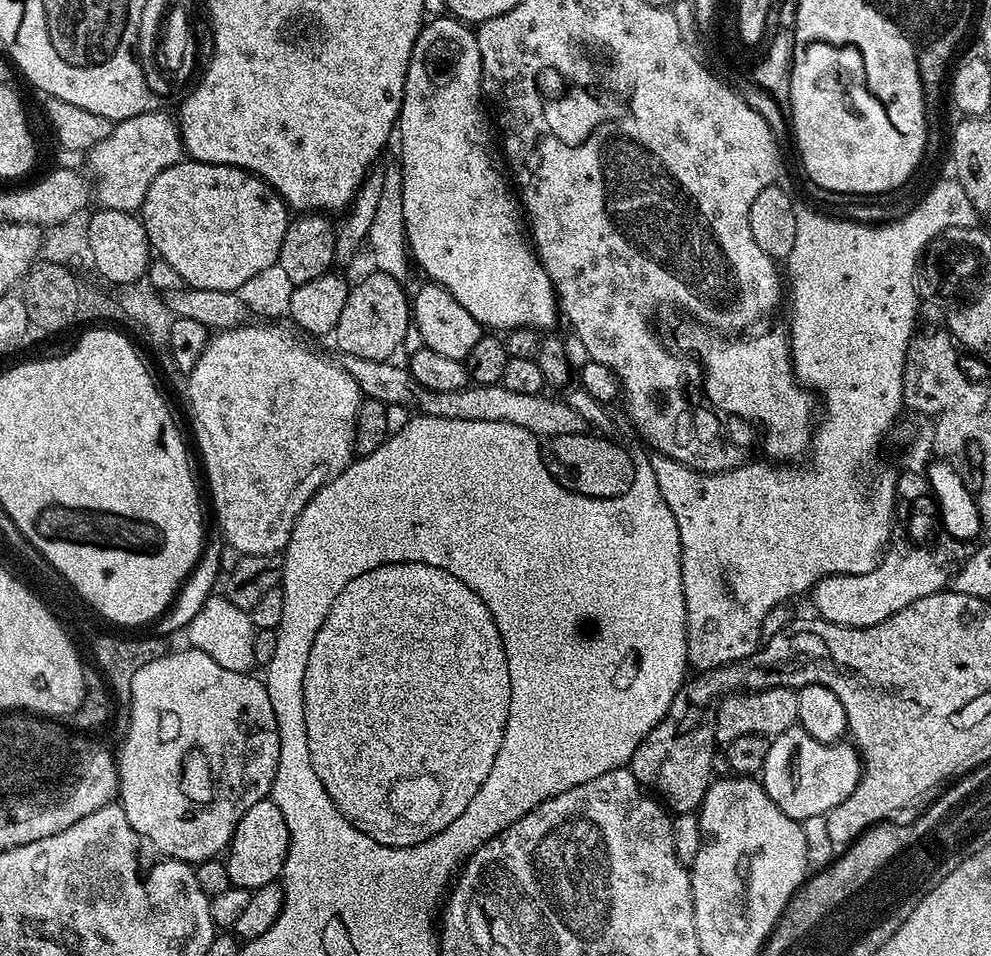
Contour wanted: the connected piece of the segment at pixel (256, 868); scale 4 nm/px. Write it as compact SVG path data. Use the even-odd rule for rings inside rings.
M271 798L254 802L254 806L250 806L246 814L242 814L226 856L232 887L255 890L277 883L281 879L287 857L288 831L286 818L282 818L282 810L278 810Z

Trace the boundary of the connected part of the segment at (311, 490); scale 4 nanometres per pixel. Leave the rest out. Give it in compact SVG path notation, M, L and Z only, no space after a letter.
M252 323L217 331L209 339L208 349L187 373L186 380L192 428L196 431L196 444L204 455L219 531L227 544L245 556L271 556L287 548L288 535L308 499L352 463L352 439L362 393L358 382L346 370L304 348L303 342L279 328L279 323Z

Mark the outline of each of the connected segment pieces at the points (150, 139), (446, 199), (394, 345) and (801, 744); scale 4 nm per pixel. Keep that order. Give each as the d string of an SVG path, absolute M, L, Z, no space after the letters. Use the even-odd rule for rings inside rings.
M153 110L134 118L119 121L113 127L110 138L102 138L98 146L88 149L87 171L94 185L94 200L100 208L135 213L144 205L150 182L158 178L162 170L179 164L185 155L180 141L180 125L168 112Z
M441 14L429 19L424 27L420 29L418 38L414 42L414 50L406 74L404 101L402 102L402 110L398 121L398 140L400 136L398 163L404 173L402 214L406 218L407 245L410 249L410 256L431 283L442 285L451 296L458 298L458 302L462 302L462 306L466 306L466 310L470 310L470 314L474 314L474 318L485 329L500 330L496 328L504 328L503 330L513 330L529 328L541 330L540 328L548 328L544 330L552 330L555 329L552 327L556 324L556 316L558 320L556 288L552 284L551 278L546 274L539 256L536 255L535 247L530 243L530 236L526 231L525 221L522 219L522 208L518 203L517 193L510 183L510 176L506 171L506 164L502 159L497 137L496 140L492 137L494 124L493 121L492 124L488 121L488 116L484 113L485 101L482 99L482 89L480 87L481 74L482 62L480 61L476 32L465 24L463 20L457 20L448 14Z
M375 270L369 273L365 280L349 287L334 339L340 352L354 354L354 358L391 361L395 357L392 355L405 343L410 325L410 299L404 293L404 287L394 282L390 274Z
M793 726L771 737L762 773L762 783L770 798L782 810L782 814L803 822L815 816L823 816L834 806L846 802L846 798L854 794L861 775L860 754L851 743L823 744L818 742L818 738L812 738L806 729Z

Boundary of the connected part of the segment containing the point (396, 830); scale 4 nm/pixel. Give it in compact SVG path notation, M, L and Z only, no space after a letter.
M387 564L363 572L348 583L342 594L338 594L334 606L330 606L330 614L326 614L326 622L322 622L322 630L318 630L310 646L310 662L306 662L304 679L304 709L306 738L310 742L310 762L314 762L314 774L322 778L326 794L330 794L338 810L355 828L395 848L414 846L438 835L450 826L450 822L454 822L454 818L458 818L458 814L462 814L462 810L466 810L466 806L470 806L470 798L474 798L482 782L486 782L490 766L494 766L494 758L498 758L498 746L502 746L510 714L510 670L506 650L494 618L490 610L486 610L486 602L482 602L470 586L438 566Z

